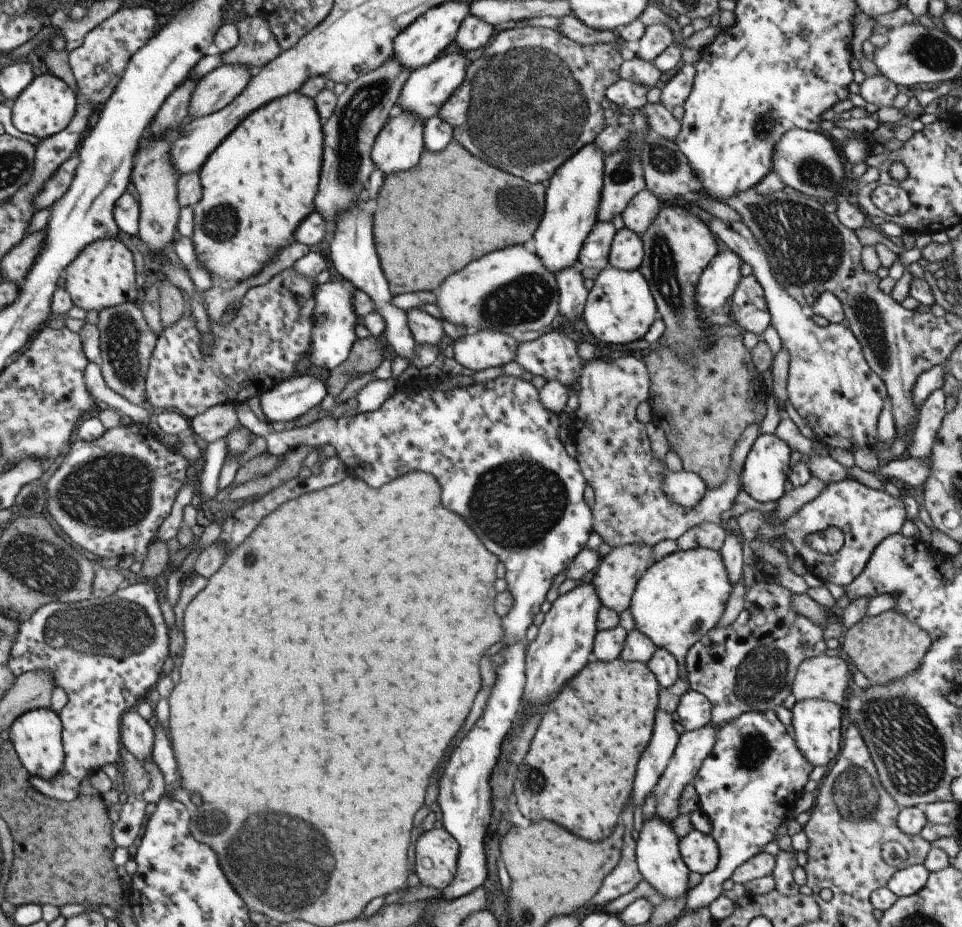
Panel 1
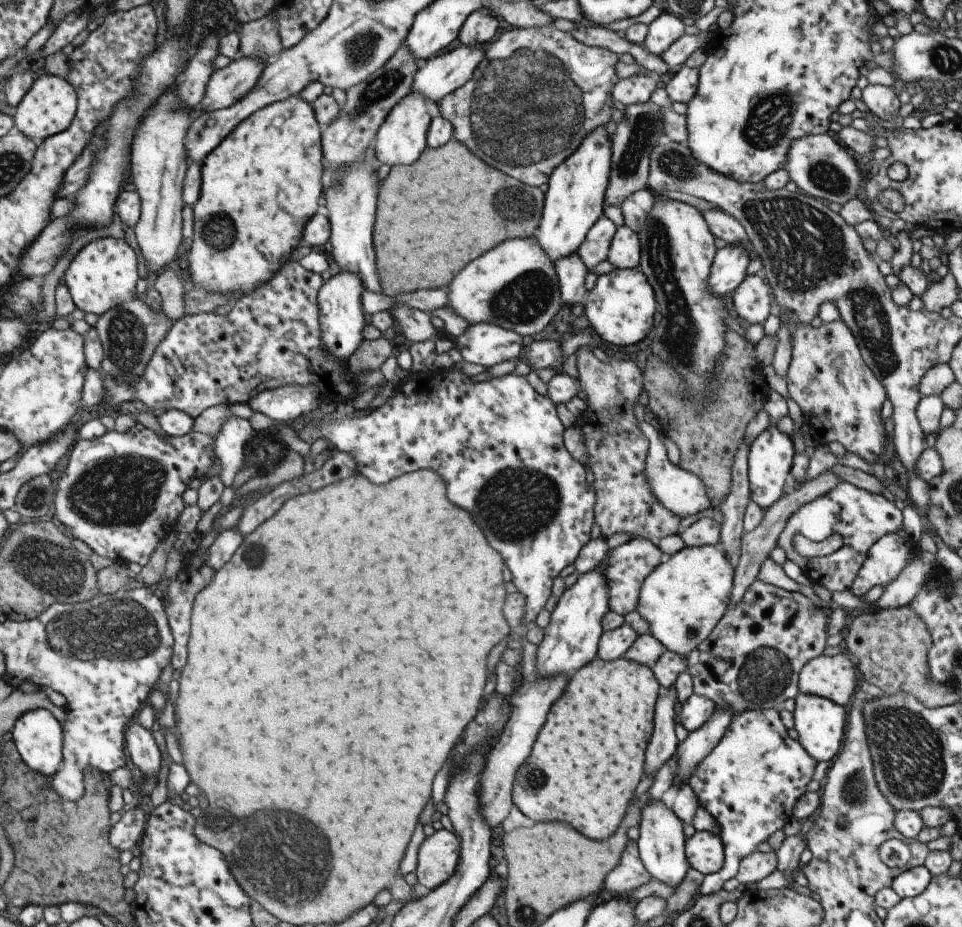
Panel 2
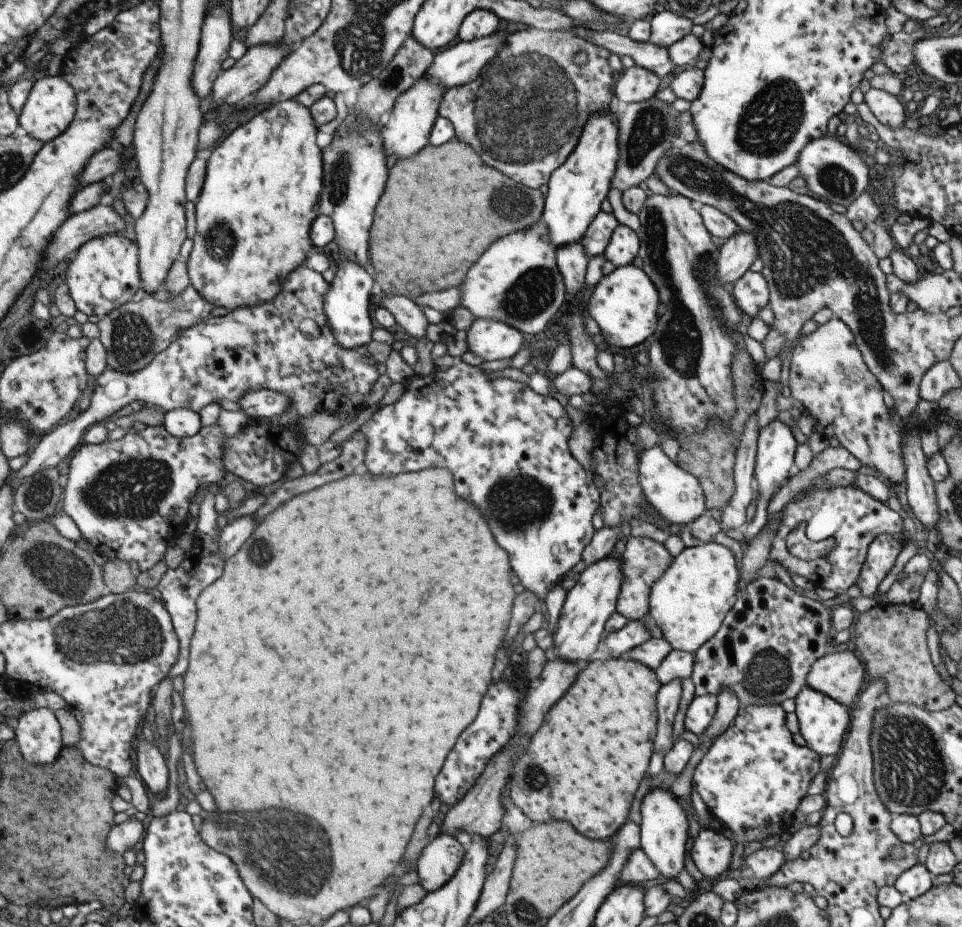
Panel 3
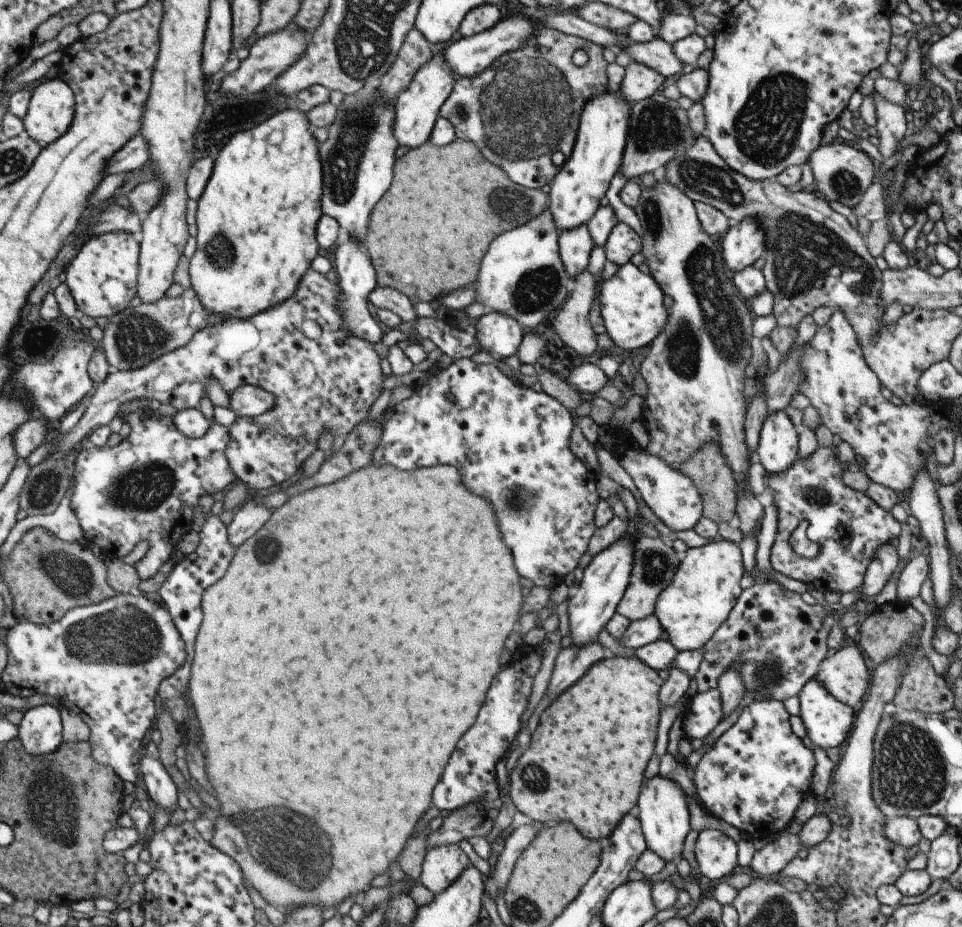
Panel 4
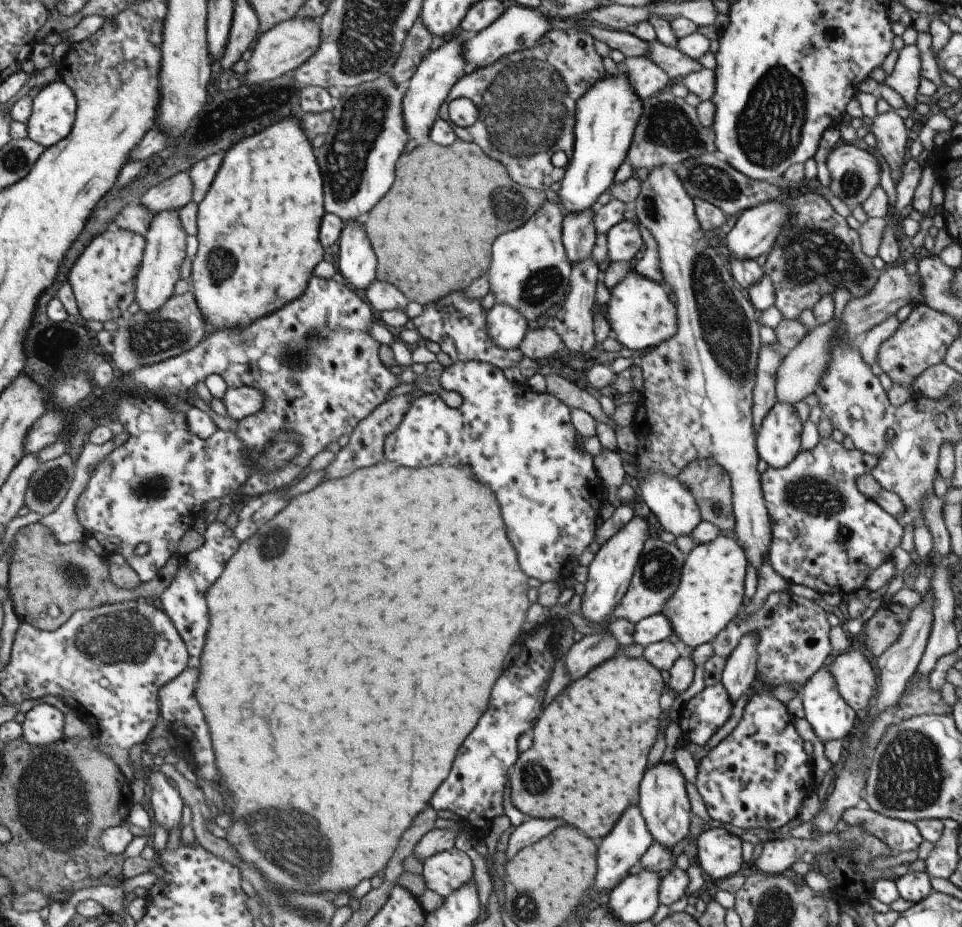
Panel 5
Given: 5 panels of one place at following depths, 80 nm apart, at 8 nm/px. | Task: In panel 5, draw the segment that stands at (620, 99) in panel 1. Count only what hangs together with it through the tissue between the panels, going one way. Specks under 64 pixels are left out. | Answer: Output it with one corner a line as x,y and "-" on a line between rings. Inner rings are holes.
625,57
622,64
629,84
641,101
659,93
669,82
667,73
647,57

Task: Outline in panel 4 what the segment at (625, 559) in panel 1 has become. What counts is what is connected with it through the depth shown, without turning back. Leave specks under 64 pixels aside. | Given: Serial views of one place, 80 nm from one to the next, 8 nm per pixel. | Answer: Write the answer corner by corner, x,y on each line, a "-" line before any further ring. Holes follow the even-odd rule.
635,536
634,563
629,575
629,580
621,600
617,603
616,613
630,621
644,619
653,614
655,601
659,593
671,584
680,558
675,554
672,547
666,546
658,538

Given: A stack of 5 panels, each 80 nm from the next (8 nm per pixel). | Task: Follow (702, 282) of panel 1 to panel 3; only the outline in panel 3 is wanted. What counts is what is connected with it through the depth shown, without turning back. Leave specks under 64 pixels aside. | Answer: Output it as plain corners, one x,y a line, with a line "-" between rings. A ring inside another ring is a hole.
738,229
728,236
718,249
716,277
728,288
751,266
757,258
757,245
754,236

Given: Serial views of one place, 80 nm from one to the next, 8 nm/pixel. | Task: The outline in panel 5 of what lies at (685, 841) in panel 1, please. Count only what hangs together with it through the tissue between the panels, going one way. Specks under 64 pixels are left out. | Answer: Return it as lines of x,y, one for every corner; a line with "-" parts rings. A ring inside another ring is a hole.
714,826
695,839
700,868
711,879
730,877
741,871
741,840
721,827

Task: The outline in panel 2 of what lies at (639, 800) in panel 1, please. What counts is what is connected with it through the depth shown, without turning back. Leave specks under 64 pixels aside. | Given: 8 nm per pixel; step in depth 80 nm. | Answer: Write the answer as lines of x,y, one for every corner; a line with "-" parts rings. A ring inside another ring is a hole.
674,686
659,690
653,713
653,730
646,746
644,776
656,770
676,752
678,747
673,726
677,717

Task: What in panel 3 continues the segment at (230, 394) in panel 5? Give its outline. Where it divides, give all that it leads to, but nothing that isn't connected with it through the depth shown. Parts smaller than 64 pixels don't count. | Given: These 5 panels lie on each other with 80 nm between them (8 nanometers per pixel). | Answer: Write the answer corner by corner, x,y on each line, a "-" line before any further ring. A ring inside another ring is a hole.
269,389
245,391
235,403
249,421
280,415
290,405
284,394

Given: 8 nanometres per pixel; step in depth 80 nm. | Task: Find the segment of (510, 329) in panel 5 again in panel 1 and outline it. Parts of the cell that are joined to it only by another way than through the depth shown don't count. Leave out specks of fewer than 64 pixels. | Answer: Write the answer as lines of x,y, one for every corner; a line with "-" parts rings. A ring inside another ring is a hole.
471,330
453,342
453,359
473,372
501,367
514,360
517,345
510,335
498,330

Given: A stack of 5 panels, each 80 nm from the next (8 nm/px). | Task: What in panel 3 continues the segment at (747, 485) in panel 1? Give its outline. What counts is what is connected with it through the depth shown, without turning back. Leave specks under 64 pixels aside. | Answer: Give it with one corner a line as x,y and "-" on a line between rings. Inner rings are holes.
777,418
768,422
763,428
760,428
758,439
756,440
756,455
754,460
754,477
757,481
758,499
756,502
754,518
749,524
746,524
742,528
743,535
741,536
741,540
739,540
742,550
754,539
755,534
761,530
761,527
766,520
765,509
767,503
772,498
769,497
771,496
771,490
775,490
775,488
779,488
783,485
792,474
796,445
789,427

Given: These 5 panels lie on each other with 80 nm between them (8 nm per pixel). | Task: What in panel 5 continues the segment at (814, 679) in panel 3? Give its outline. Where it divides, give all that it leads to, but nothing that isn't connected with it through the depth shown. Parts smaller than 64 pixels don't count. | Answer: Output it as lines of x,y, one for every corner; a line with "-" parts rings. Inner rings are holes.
857,650
839,654
826,666
832,674
840,697
855,711
865,710
876,690
876,676
871,664

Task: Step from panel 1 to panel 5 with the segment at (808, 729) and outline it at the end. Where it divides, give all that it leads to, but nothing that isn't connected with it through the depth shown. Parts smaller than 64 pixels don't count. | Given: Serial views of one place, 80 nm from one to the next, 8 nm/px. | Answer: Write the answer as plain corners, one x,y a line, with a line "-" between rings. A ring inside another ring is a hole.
823,665
815,671
800,688
799,697
804,710
804,719
811,725
819,745
825,741
839,740
849,737
857,722
855,711
840,697
831,671

